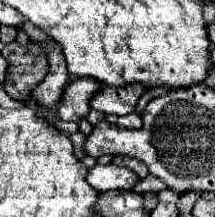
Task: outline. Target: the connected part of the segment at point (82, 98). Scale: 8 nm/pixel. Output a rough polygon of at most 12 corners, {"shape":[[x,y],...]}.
{"shape":[[69,79],[55,117],[81,121],[101,83]]}

